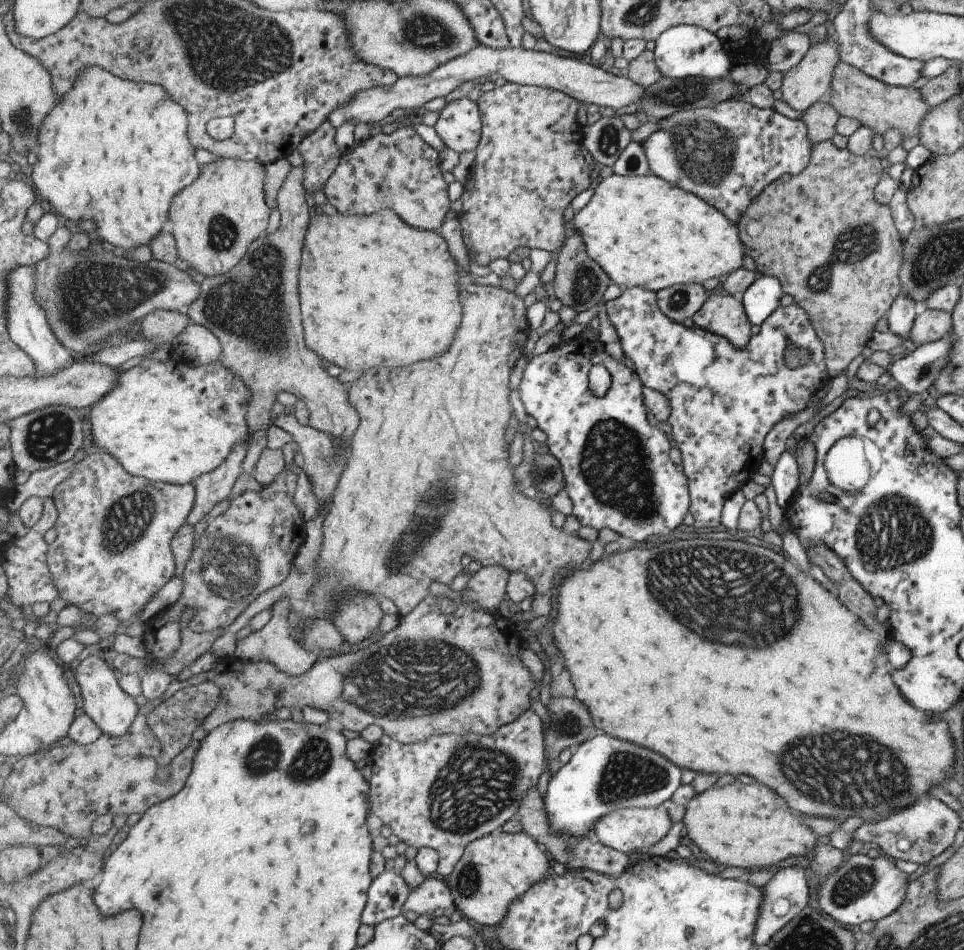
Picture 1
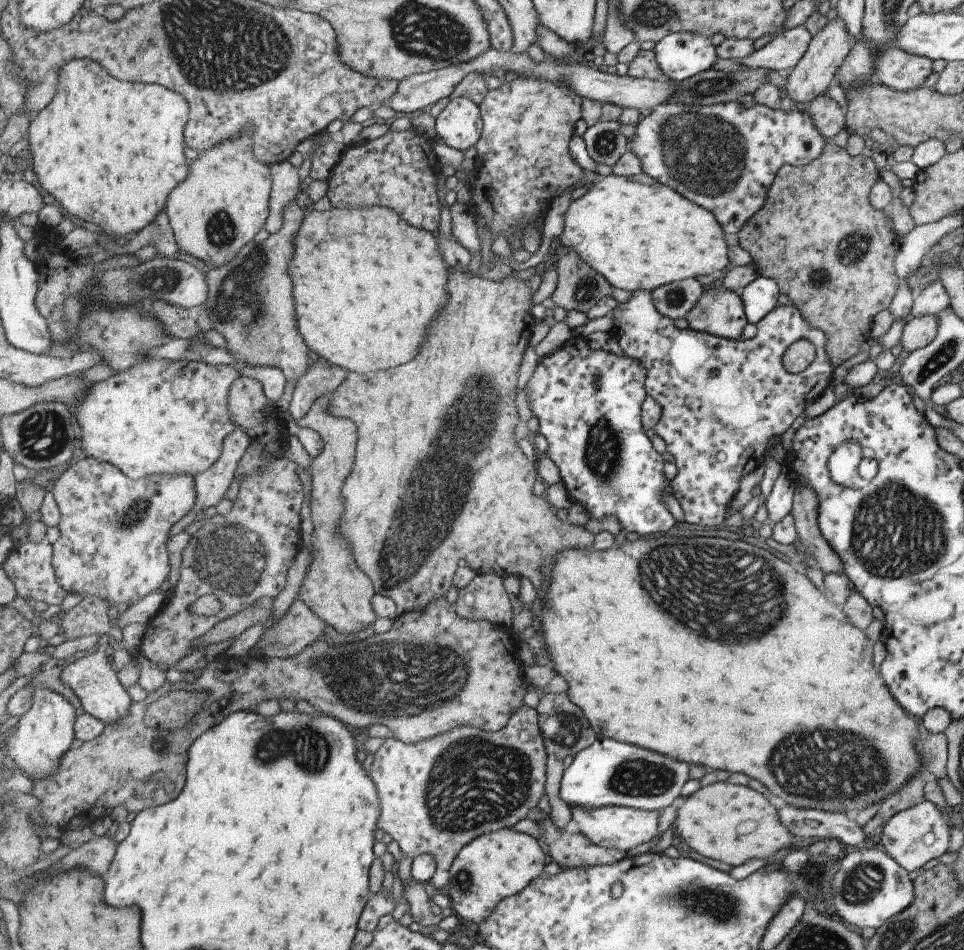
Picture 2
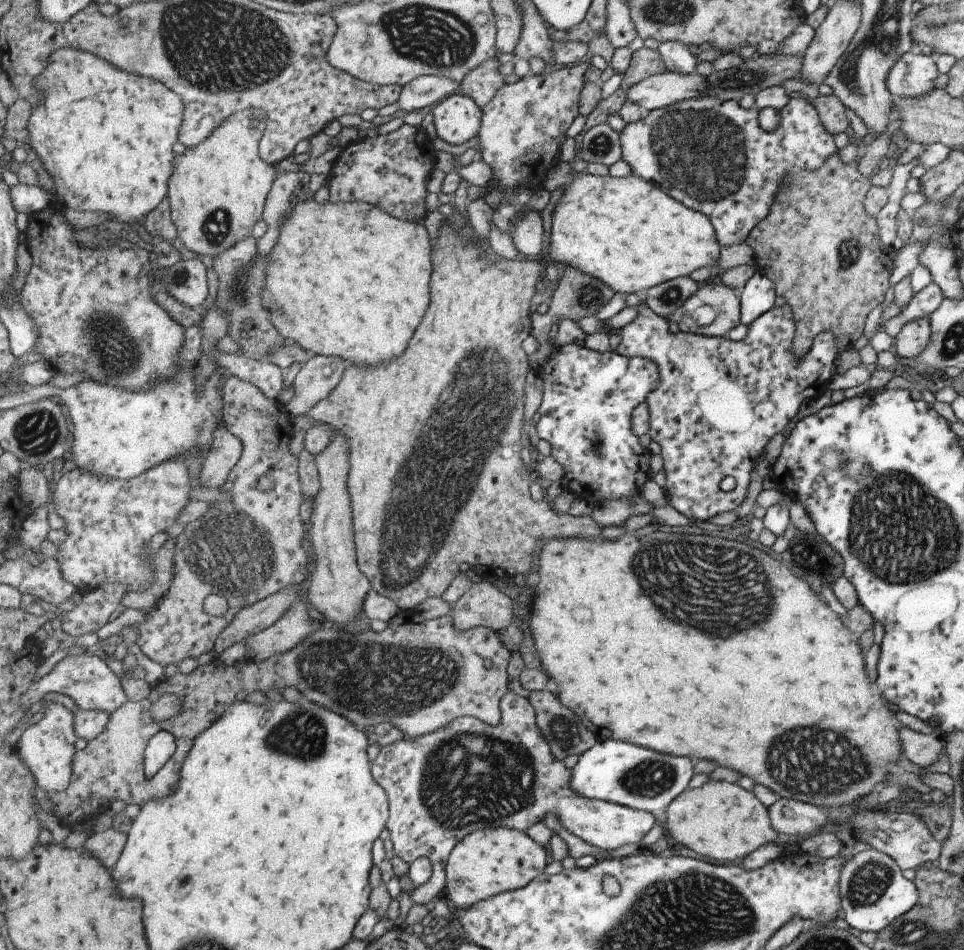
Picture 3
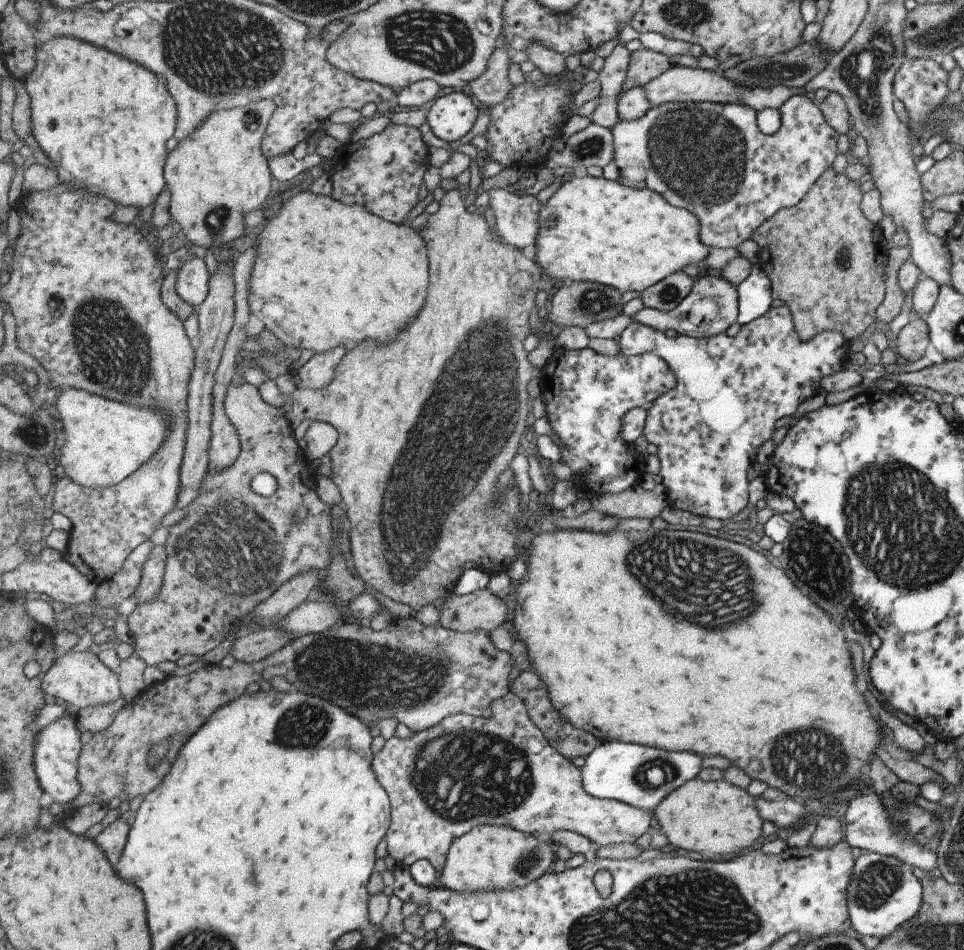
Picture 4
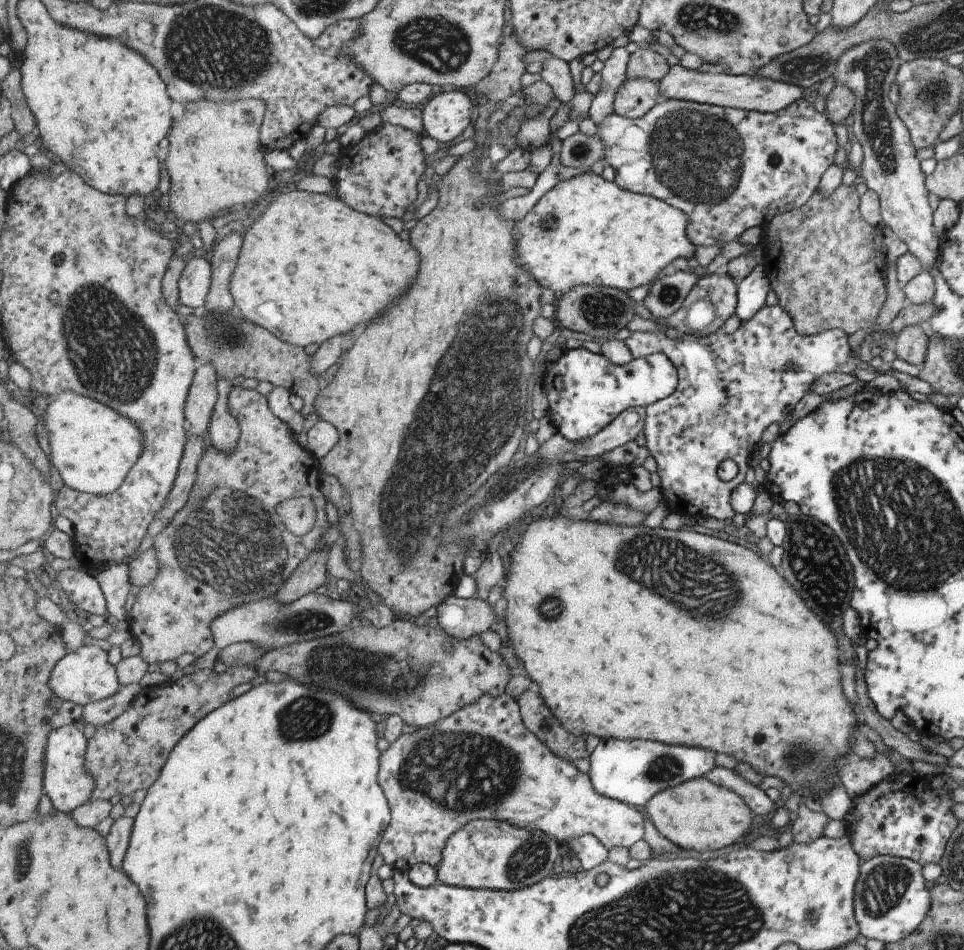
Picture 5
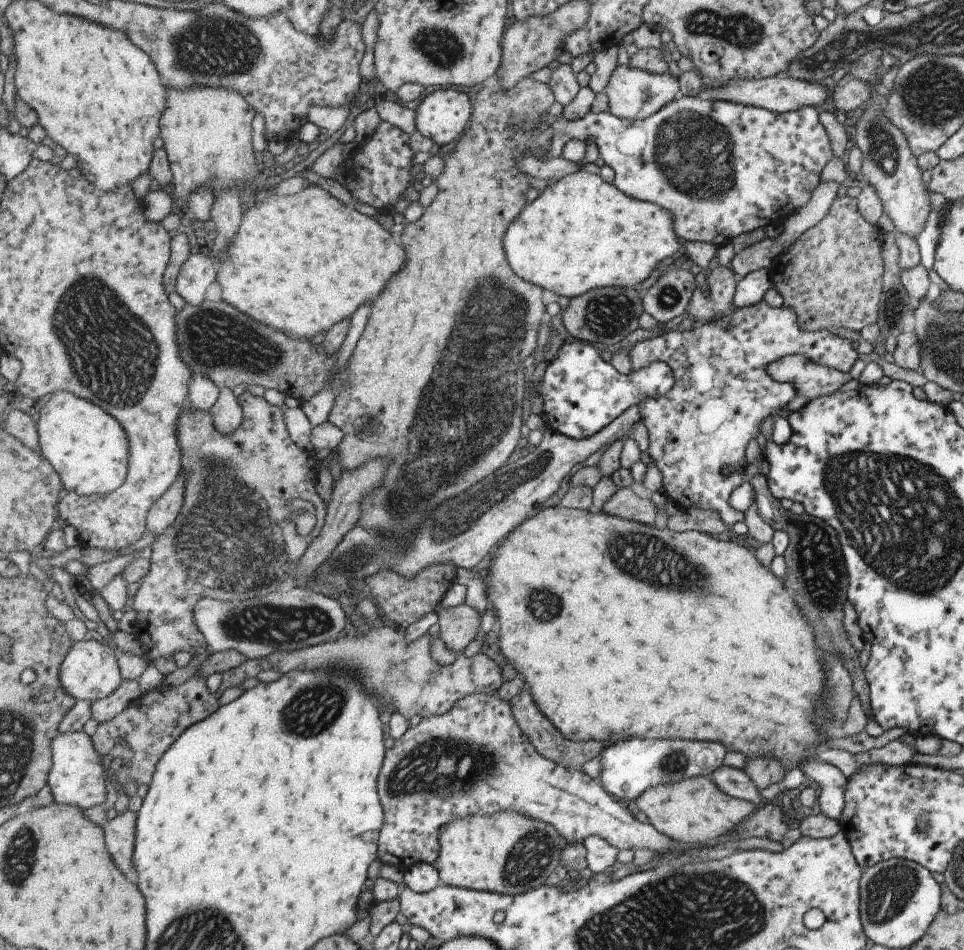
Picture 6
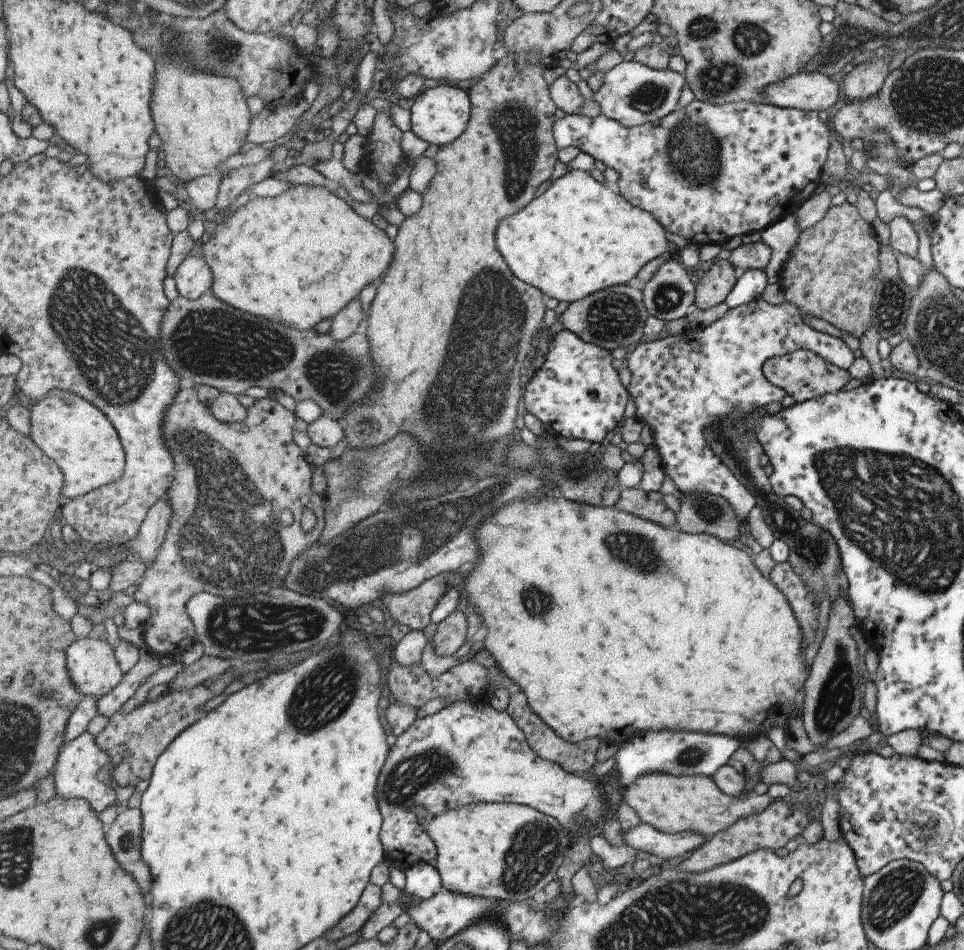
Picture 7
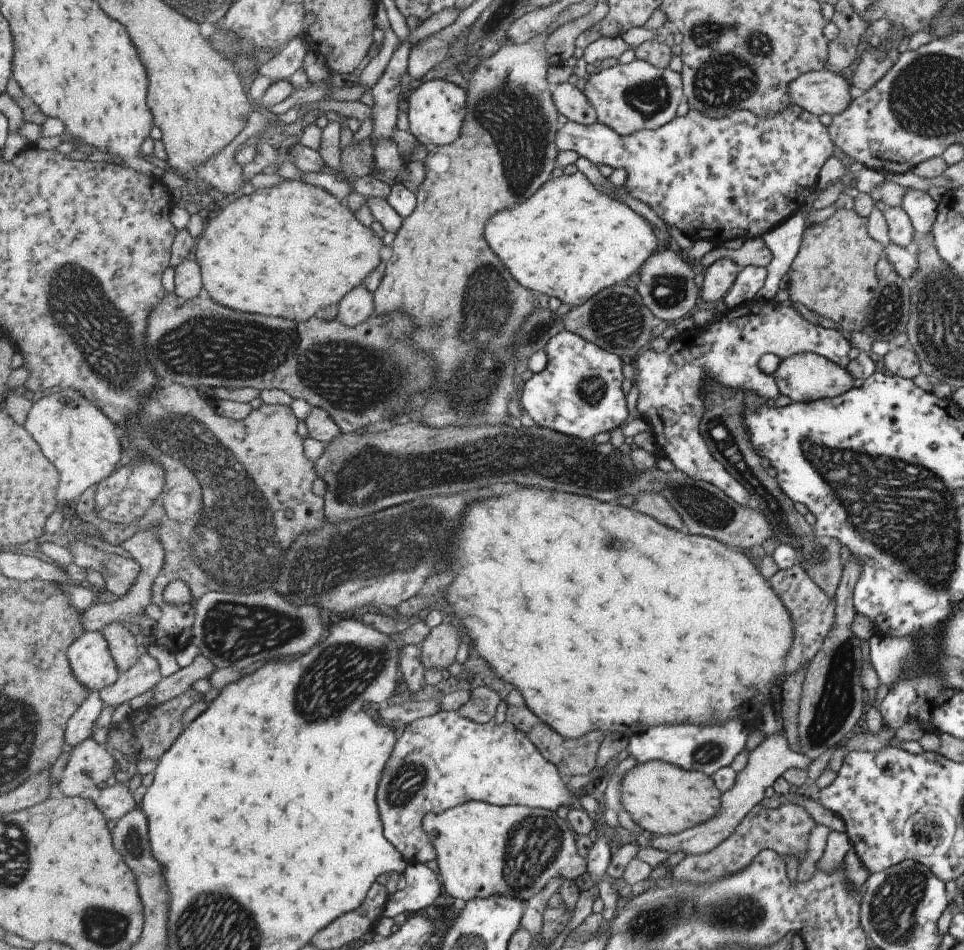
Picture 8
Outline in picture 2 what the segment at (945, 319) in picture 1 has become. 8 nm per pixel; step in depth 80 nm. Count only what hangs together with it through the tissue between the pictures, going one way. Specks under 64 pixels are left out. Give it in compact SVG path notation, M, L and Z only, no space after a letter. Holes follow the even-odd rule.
M925 315L907 320L899 336L898 355L910 353L924 347L933 340L937 321L934 316Z

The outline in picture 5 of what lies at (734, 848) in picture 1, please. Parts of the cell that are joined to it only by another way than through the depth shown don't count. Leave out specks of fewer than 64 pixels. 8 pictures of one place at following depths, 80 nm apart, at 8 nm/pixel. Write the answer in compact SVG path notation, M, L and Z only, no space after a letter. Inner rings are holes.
M705 777L686 780L675 787L658 792L644 806L655 828L662 836L685 850L705 852L719 850L741 842L750 832L752 810L729 789L713 784Z

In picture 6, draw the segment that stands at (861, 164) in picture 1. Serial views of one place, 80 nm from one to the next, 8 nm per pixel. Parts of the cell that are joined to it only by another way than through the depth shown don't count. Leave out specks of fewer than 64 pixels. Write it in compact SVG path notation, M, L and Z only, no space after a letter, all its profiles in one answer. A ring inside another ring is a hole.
M835 196L827 214L811 228L807 228L789 248L785 248L767 268L772 288L783 297L783 308L791 308L795 324L803 332L826 331L827 328L846 328L861 331L863 326L874 324L882 292L882 259L879 258L882 233L868 224L857 211L856 198Z

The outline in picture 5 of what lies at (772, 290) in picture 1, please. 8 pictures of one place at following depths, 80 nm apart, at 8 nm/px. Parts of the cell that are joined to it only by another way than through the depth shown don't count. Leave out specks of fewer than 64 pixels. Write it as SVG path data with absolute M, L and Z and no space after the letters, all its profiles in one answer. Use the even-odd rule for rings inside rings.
M757 264L736 286L736 307L734 314L740 321L749 318L763 305L778 304L776 294L770 289L762 264Z

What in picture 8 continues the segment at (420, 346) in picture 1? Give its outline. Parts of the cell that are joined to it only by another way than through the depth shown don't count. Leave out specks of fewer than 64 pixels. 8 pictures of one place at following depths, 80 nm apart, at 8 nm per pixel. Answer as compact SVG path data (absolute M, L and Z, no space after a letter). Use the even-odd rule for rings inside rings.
M283 181L277 186L271 188L257 189L251 195L242 196L227 204L223 210L214 213L206 218L206 223L202 234L198 238L198 245L195 249L196 260L203 269L202 278L204 281L204 292L206 292L213 301L221 304L223 307L240 311L243 313L254 313L269 317L283 317L284 319L297 320L298 322L307 321L313 317L320 316L321 311L326 306L340 303L344 297L348 295L349 290L353 291L355 286L359 286L361 282L365 282L375 268L380 267L385 254L385 246L383 246L382 238L379 238L371 228L364 226L355 218L355 214L349 211L346 202L341 202L329 194L327 190L311 184L305 184L297 181Z

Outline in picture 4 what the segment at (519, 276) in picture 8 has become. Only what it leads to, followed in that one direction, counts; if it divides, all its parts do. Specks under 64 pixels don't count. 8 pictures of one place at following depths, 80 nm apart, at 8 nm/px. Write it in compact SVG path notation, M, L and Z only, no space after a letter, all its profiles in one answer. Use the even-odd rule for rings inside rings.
M577 174L560 186L542 206L533 260L544 270L546 285L593 281L623 292L645 292L668 274L705 258L708 248L698 238L700 222L693 213L670 205L651 189L634 189L620 180Z

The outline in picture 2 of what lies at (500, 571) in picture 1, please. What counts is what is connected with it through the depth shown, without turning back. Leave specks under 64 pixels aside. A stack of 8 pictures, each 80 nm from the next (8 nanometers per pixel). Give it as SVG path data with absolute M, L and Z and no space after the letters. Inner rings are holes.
M489 571L473 578L469 585L458 591L456 611L462 619L489 621L511 628L513 604L507 594L504 578Z

